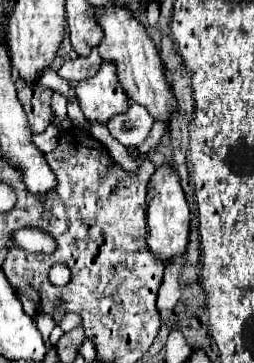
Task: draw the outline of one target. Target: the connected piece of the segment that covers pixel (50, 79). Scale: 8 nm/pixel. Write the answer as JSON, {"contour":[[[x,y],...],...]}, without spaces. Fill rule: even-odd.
{"contour":[[[45,68],[41,72],[41,76],[33,82],[33,86],[43,86],[43,88],[51,88],[51,90],[59,90],[65,98],[73,98],[75,96],[75,90],[71,90],[69,82],[67,80],[61,80],[51,68]]]}

